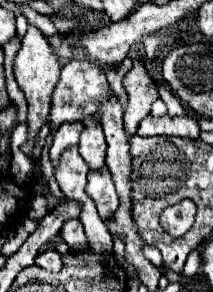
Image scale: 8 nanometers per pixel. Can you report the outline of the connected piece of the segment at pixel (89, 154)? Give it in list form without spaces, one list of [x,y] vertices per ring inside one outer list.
[[[92,116],[84,118],[86,128],[80,134],[80,156],[86,160],[90,170],[100,170],[106,164],[106,140],[104,140],[104,132],[102,126],[94,124]]]

